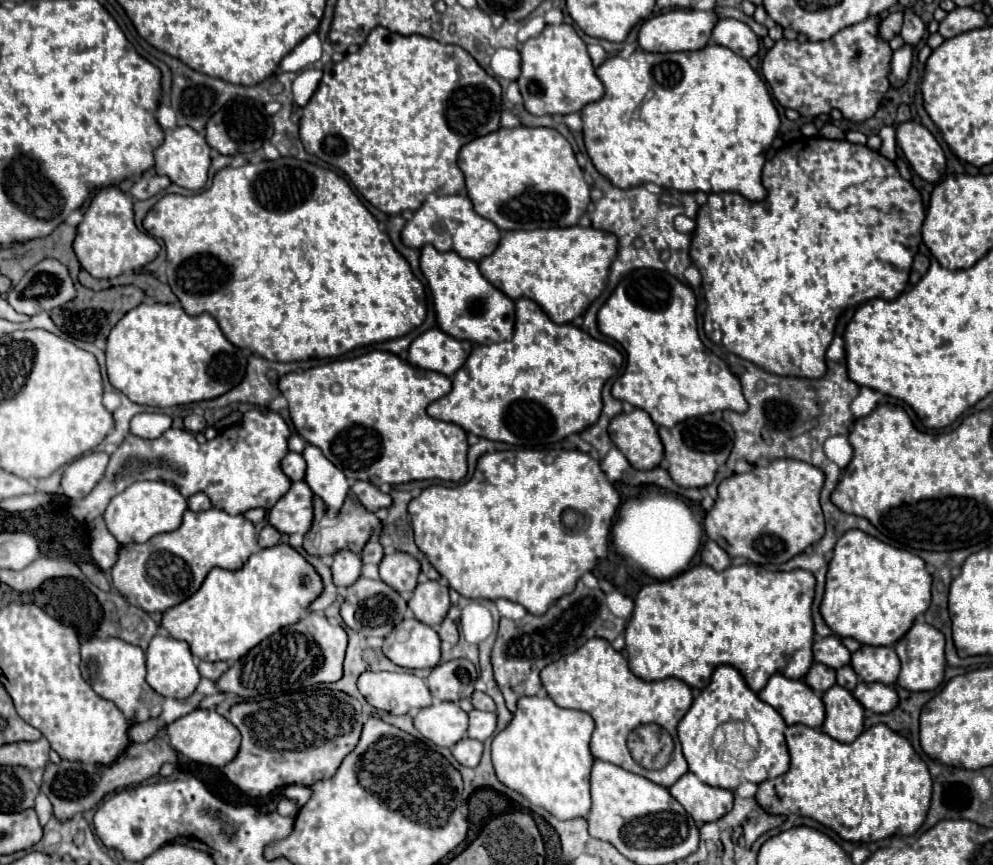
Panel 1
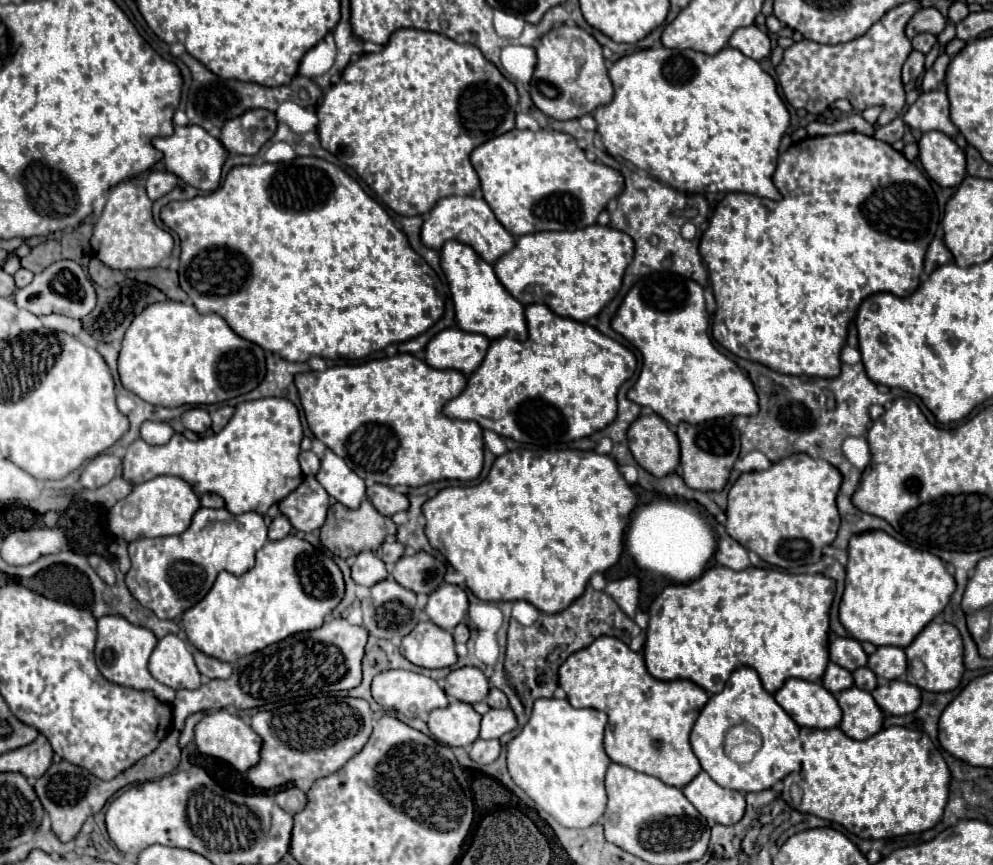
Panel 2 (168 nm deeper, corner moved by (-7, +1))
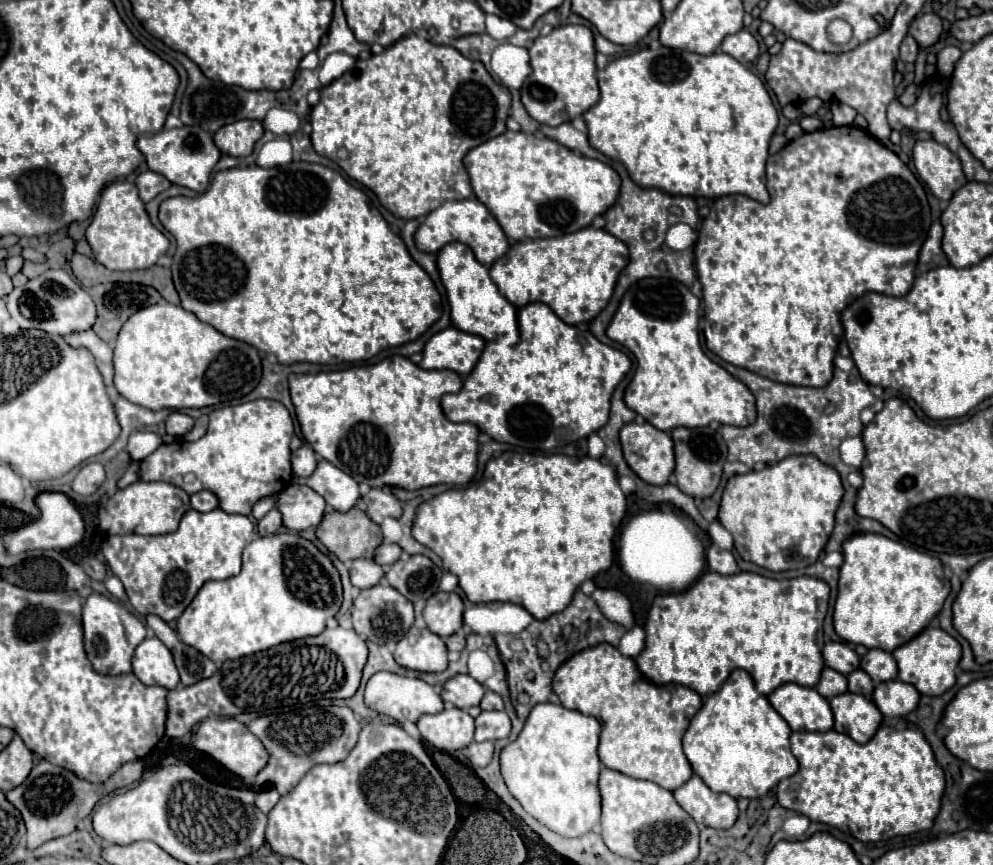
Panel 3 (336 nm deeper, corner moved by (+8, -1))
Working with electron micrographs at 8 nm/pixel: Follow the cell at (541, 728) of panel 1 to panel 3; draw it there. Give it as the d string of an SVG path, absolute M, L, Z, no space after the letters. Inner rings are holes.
M539 703L531 709L517 739L501 749L501 775L509 793L531 817L563 837L581 837L599 823L599 731L595 717L555 703Z

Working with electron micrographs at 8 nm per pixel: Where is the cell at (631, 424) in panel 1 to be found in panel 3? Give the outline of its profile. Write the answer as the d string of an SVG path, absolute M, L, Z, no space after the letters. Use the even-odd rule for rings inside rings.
M627 423L619 431L627 465L649 485L665 485L673 473L673 441L651 423Z

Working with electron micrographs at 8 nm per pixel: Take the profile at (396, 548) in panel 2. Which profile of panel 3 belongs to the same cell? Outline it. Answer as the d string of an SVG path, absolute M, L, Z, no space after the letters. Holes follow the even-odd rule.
M381 543L377 549L375 549L375 557L373 561L377 565L381 565L383 569L387 569L393 561L397 561L401 557L401 547L399 545L393 545L393 543Z

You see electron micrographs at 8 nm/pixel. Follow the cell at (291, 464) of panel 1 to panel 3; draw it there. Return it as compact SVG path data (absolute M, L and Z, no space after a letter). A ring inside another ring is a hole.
M301 445L291 453L291 467L297 477L309 477L313 473L313 469L317 467L317 459L311 445Z

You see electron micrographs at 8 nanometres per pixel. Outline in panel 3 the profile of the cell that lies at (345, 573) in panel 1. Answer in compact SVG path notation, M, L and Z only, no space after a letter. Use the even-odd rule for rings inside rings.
M355 559L355 561L351 561L351 567L349 567L351 583L359 589L367 589L367 587L377 585L379 579L383 577L383 573L385 571L371 559Z

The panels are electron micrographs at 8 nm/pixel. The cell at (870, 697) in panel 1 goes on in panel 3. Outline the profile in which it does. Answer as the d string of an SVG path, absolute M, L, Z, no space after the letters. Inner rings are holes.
M893 679L879 683L871 699L885 717L905 717L917 707L919 697L921 695L917 693L917 689L913 689L913 685Z

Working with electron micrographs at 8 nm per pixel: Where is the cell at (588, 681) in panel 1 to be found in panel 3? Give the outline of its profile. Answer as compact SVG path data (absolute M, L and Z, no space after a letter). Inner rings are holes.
M599 643L595 647L587 647L567 659L553 677L553 691L561 699L565 709L575 709L583 715L591 715L601 723L599 735L599 759L605 767L615 769L623 775L635 779L647 779L657 783L667 791L675 791L687 779L691 779L693 769L681 749L681 737L691 721L691 717L701 707L701 697L693 693L693 689L671 683L671 685L655 685L651 683L635 665L631 657L619 653L617 647L609 643Z

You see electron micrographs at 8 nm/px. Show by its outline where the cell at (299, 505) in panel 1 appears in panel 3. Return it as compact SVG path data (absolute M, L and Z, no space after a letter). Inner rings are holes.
M289 485L277 495L277 509L289 531L303 531L321 523L325 499L307 485Z

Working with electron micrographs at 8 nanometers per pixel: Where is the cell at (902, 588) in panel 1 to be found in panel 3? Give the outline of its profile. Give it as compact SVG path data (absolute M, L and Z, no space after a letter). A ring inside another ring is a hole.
M857 533L843 543L843 565L839 569L839 591L833 609L833 627L839 637L849 643L865 645L867 649L893 651L897 645L913 639L943 607L945 597L951 591L951 583L943 573L943 565L937 557L923 553L887 539L877 533Z

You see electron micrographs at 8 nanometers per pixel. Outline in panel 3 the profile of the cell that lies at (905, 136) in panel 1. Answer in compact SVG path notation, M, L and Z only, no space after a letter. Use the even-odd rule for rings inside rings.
M935 139L915 143L913 165L917 169L919 179L929 187L935 197L943 201L949 201L953 193L961 185L965 185L965 175L959 157Z

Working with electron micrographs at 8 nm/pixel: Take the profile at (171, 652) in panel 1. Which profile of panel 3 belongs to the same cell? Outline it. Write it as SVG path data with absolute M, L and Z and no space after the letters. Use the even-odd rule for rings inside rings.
M147 637L135 649L133 673L141 683L161 685L165 689L175 689L181 681L171 651L157 637Z

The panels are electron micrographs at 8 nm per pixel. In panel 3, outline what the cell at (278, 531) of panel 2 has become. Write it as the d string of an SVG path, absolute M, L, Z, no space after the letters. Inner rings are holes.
M273 507L259 523L257 523L257 529L259 529L259 537L267 537L267 535L273 535L279 531L281 527L281 513Z

